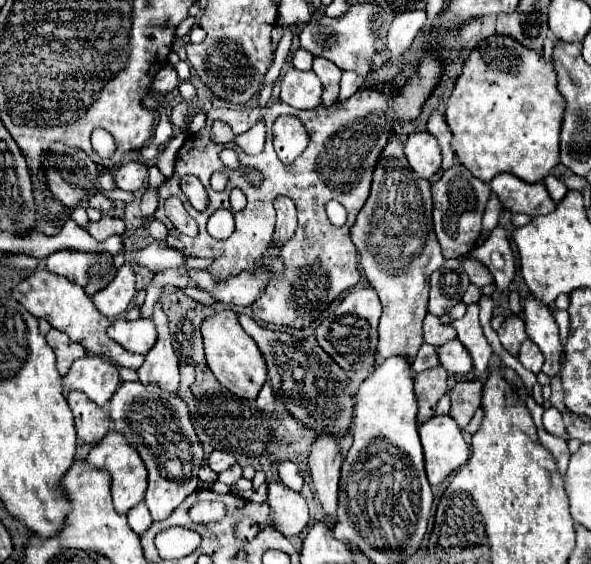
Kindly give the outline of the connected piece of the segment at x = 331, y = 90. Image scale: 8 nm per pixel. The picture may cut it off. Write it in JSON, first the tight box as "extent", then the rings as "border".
{"extent":[313,58,341,106],"border":[[[313,58],[313,72],[319,76],[323,84],[323,96],[321,104],[331,106],[339,94],[339,80],[341,80],[341,70],[333,64],[327,62],[325,58]]]}

